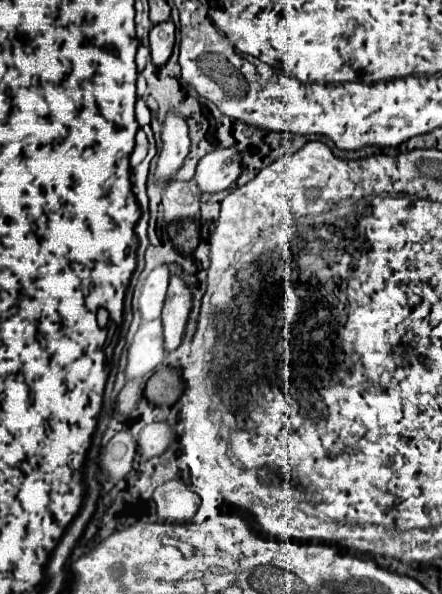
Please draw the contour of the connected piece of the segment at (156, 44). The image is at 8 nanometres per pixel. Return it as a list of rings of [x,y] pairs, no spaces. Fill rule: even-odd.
[[[172,20],[154,24],[150,28],[150,34],[148,34],[150,54],[152,54],[152,62],[156,66],[162,66],[168,60],[168,56],[172,54],[172,48],[174,48],[174,30],[176,28],[174,28]]]

